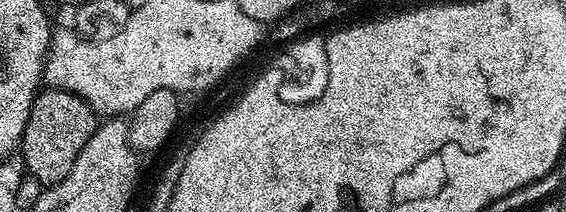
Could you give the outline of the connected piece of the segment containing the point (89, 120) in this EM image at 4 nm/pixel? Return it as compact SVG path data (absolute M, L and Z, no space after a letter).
M43 89L30 103L28 124L22 133L20 157L25 173L42 188L60 184L72 172L76 156L80 156L95 129L95 112L82 98L67 90Z

